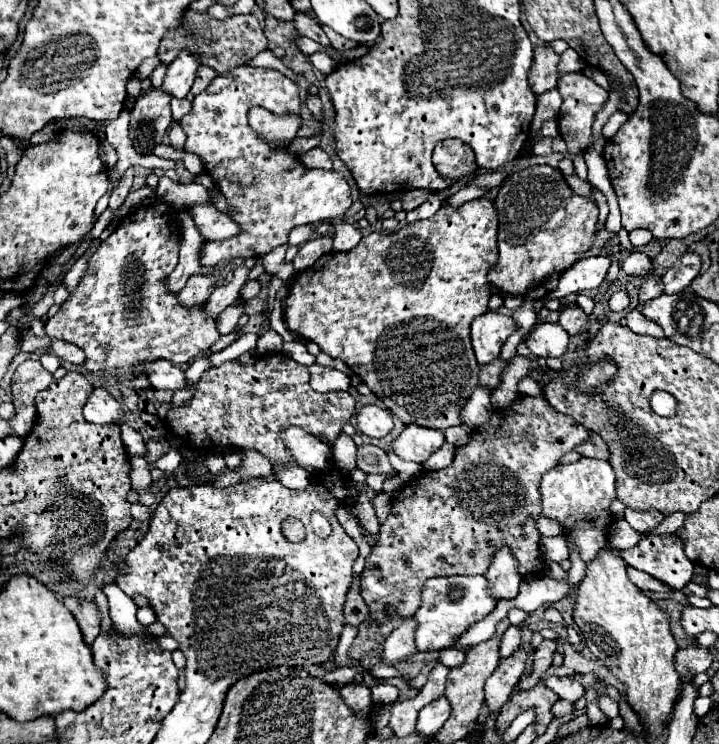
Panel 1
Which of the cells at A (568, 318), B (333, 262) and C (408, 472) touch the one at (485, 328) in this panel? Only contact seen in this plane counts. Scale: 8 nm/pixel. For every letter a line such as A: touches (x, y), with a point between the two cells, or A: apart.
A: apart
B: touches (470, 338)
C: apart

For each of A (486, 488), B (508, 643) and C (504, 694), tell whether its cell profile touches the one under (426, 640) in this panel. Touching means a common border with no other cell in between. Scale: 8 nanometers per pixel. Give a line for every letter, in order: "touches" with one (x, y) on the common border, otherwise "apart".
A: touches (442, 576)
B: apart
C: apart

